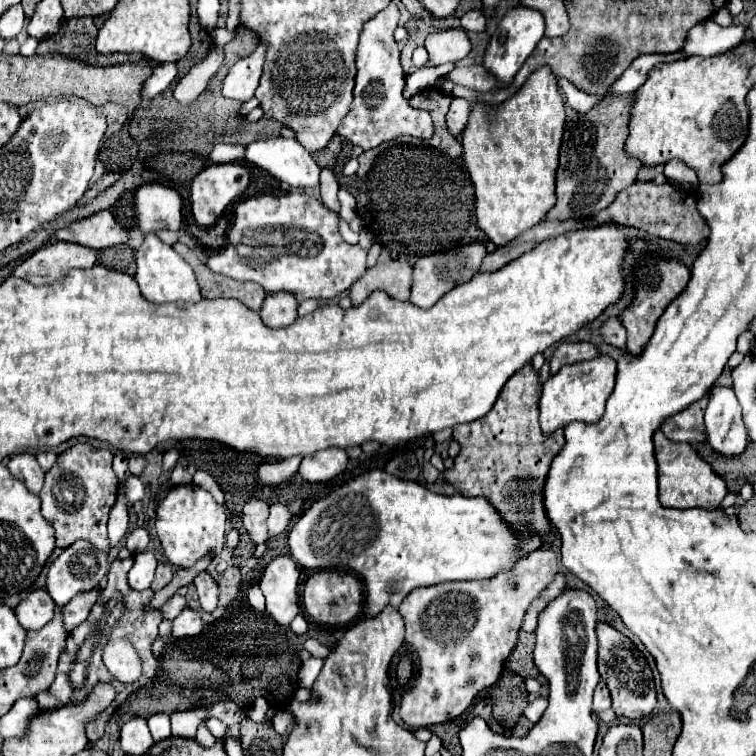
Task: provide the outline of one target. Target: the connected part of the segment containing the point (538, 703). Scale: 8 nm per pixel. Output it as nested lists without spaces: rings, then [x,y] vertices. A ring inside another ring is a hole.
[[[536,697],[536,699],[530,701],[528,707],[524,709],[524,717],[526,717],[530,723],[538,723],[540,717],[542,717],[542,713],[544,713],[544,709],[546,709],[546,705],[548,705],[548,701],[546,701],[544,697]]]

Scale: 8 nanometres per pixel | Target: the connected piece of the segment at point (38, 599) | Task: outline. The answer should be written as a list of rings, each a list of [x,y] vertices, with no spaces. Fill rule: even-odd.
[[[36,589],[36,591],[28,593],[28,597],[22,599],[16,605],[14,613],[16,613],[16,617],[18,617],[18,621],[24,629],[40,629],[52,619],[54,607],[56,605],[50,599],[48,591],[46,589]]]

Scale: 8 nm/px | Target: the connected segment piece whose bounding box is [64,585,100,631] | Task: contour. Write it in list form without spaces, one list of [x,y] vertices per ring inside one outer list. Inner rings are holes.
[[[100,585],[94,587],[94,591],[84,591],[82,595],[76,595],[64,607],[64,627],[66,627],[66,631],[72,631],[76,625],[80,625],[88,617],[90,607],[96,603],[98,595],[100,595]]]

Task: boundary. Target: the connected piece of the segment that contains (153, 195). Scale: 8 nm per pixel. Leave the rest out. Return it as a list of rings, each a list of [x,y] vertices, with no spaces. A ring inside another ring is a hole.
[[[144,183],[134,193],[134,219],[142,233],[156,229],[178,231],[182,225],[182,199],[162,183]]]

